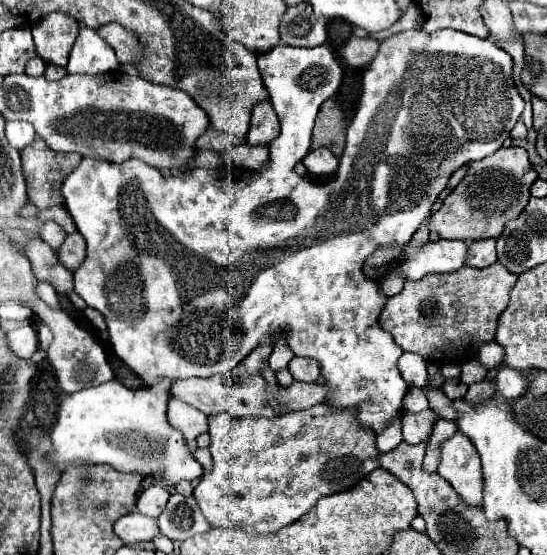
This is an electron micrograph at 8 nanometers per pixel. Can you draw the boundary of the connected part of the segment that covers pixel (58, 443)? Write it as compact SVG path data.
M404 30L404 32L392 34L390 38L380 42L380 50L378 50L376 58L364 70L362 94L358 108L356 108L356 114L354 114L354 118L350 120L350 126L348 126L346 148L344 148L344 154L340 158L336 178L332 180L332 192L312 192L312 188L306 188L306 178L302 178L294 172L294 166L303 160L311 147L311 136L308 146L298 146L298 144L304 144L304 106L310 106L310 82L316 82L316 74L320 74L320 56L322 56L322 46L316 46L316 48L276 46L276 48L264 52L264 54L258 54L258 70L260 70L264 86L270 94L270 102L272 102L272 106L278 114L280 134L268 144L270 160L266 164L262 164L262 168L258 168L256 171L238 168L225 169L223 167L218 169L192 168L192 170L182 172L180 176L168 176L166 178L156 168L152 168L146 162L136 160L136 158L126 160L122 164L102 162L102 160L94 160L94 158L82 158L78 168L72 170L66 176L66 180L62 182L60 194L64 198L64 208L70 210L70 216L76 224L76 230L84 236L84 240L88 244L86 260L74 272L74 290L90 308L96 308L104 316L104 322L106 322L108 334L110 334L110 344L112 344L116 356L120 356L144 380L146 390L134 392L134 390L128 390L126 386L122 386L118 382L106 382L106 384L100 384L100 386L84 388L84 390L74 392L74 394L66 394L62 398L62 402L58 404L56 422L50 428L52 450L46 452L46 460L54 468L64 470L66 466L76 464L76 462L110 464L110 466L114 466L116 470L122 470L122 472L142 472L146 476L156 474L156 472L164 474L164 478L166 478L164 484L168 484L168 486L174 486L178 480L200 478L202 466L192 458L190 450L186 448L186 444L182 440L182 434L166 422L166 402L170 398L170 392L168 392L170 380L192 378L192 376L208 378L208 376L214 376L214 374L228 372L236 364L240 364L258 344L272 344L274 346L278 336L286 336L286 346L296 356L314 358L318 362L320 374L326 380L324 386L330 390L324 404L330 406L332 410L338 410L338 412L354 410L352 416L364 428L372 430L374 434L380 434L384 428L388 428L402 414L402 398L409 390L409 385L398 370L398 360L402 356L402 348L394 342L390 333L378 326L378 316L380 316L388 296L384 294L382 286L376 280L370 280L370 278L364 276L362 264L364 264L366 256L370 256L378 248L378 244L380 246L392 244L392 246L400 248L398 270L402 270L408 280L420 280L422 276L434 274L434 272L440 272L440 274L454 272L456 268L464 266L468 244L462 242L462 240L439 239L437 242L428 241L424 248L420 248L412 256L406 256L404 248L406 248L408 240L412 238L412 234L422 224L422 218L430 216L432 204L436 202L438 194L448 186L448 178L452 176L452 172L456 172L460 166L464 166L468 162L482 160L482 158L494 154L502 146L502 142L510 136L512 126L516 124L516 120L520 118L520 114L524 110L524 100L520 98L520 94L518 94L518 90L512 82L512 58L502 48L498 48L494 42L490 42L488 38L482 40L482 38L470 36L466 32L458 32L458 30L438 30L438 32L432 32L432 34L426 34L424 30Z

